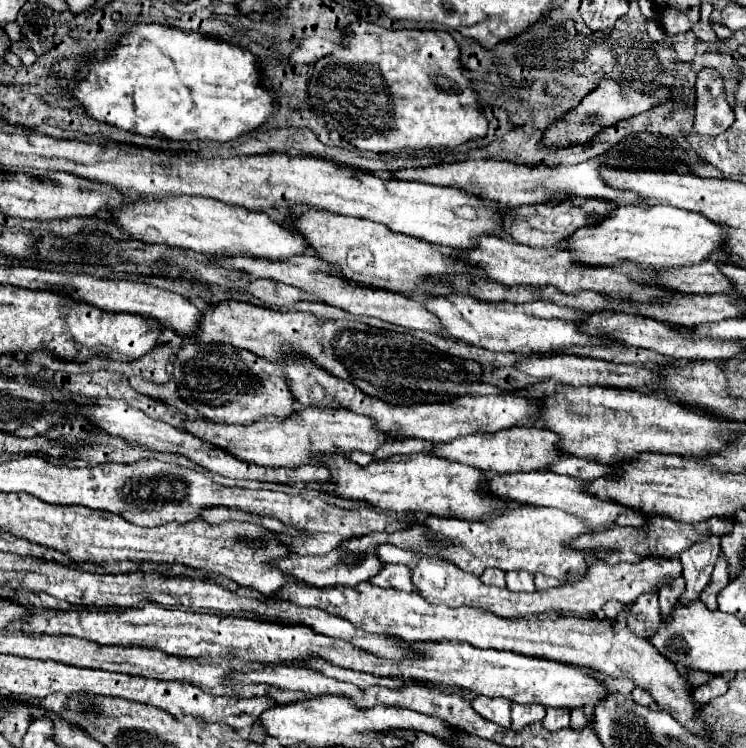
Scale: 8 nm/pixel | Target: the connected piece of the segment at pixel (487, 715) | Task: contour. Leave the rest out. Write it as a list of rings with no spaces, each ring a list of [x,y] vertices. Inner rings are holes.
[[[477,696],[471,704],[485,720],[495,722],[497,726],[501,726],[505,730],[511,728],[511,704],[509,704],[509,700],[493,700],[487,696]]]

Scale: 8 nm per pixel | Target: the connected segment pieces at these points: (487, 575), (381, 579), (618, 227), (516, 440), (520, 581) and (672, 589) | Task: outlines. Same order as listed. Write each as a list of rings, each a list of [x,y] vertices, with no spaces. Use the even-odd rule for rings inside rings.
[[[489,568],[481,574],[481,580],[485,584],[493,584],[493,586],[505,586],[505,572],[501,572],[499,568]]]
[[[385,564],[383,570],[379,570],[379,574],[373,576],[369,582],[375,586],[381,586],[381,588],[395,588],[395,590],[403,590],[403,592],[415,590],[409,568],[399,566],[399,564]]]
[[[615,204],[613,212],[601,224],[581,228],[561,244],[581,264],[617,264],[617,262],[635,262],[643,268],[675,268],[701,264],[711,252],[719,250],[725,240],[725,228],[713,224],[711,220],[679,210],[667,204],[653,206],[635,206],[635,204]]]
[[[505,428],[493,434],[471,434],[471,436],[463,436],[451,442],[443,442],[443,444],[435,444],[433,452],[439,458],[445,460],[453,460],[459,464],[467,464],[471,468],[477,470],[487,470],[487,472],[499,472],[499,474],[507,474],[507,472],[533,472],[533,470],[547,470],[547,466],[561,456],[561,452],[557,450],[557,440],[559,436],[543,430],[543,428]]]
[[[507,572],[507,588],[513,592],[535,592],[533,574],[529,574],[529,572]]]
[[[677,576],[673,580],[669,580],[669,584],[665,584],[665,588],[661,588],[659,592],[659,604],[661,604],[661,616],[669,618],[673,606],[679,602],[681,594],[685,590],[685,578]]]

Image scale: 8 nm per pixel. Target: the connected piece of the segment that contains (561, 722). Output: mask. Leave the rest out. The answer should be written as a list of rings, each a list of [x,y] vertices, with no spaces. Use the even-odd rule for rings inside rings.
[[[547,708],[547,716],[543,718],[543,726],[549,732],[567,728],[569,726],[569,708]]]

